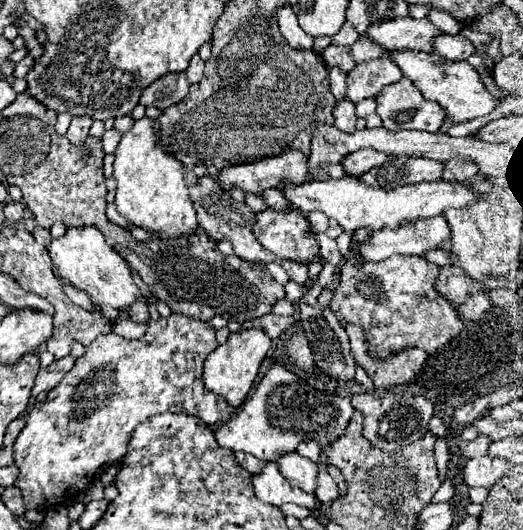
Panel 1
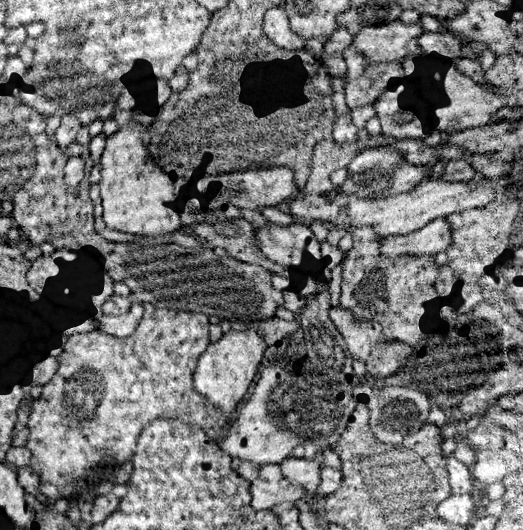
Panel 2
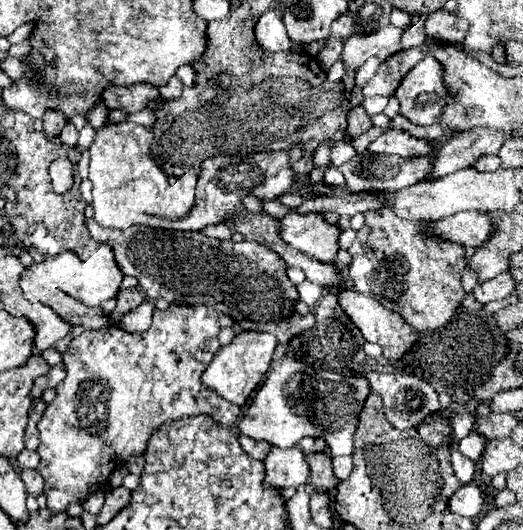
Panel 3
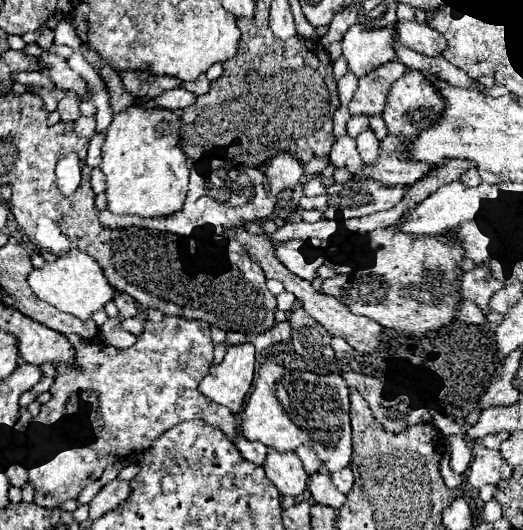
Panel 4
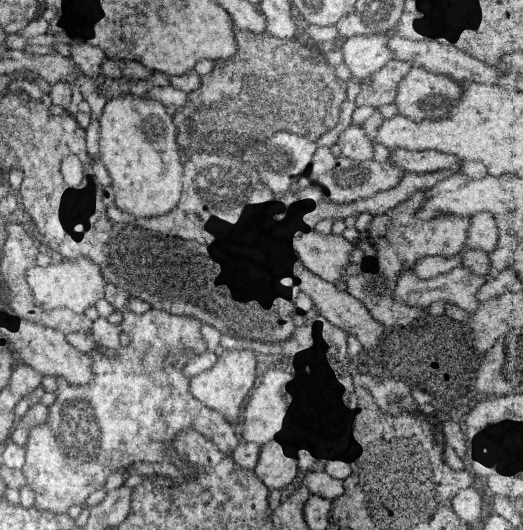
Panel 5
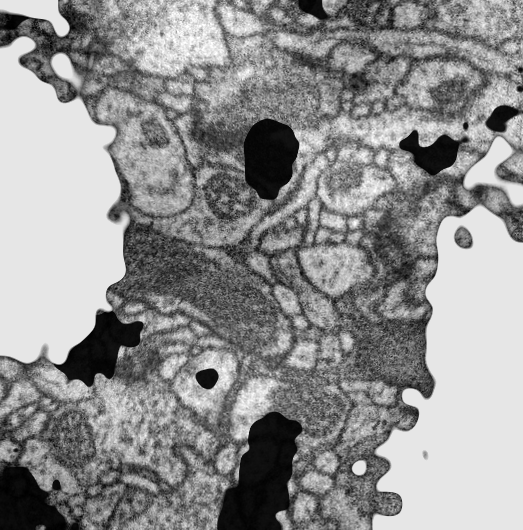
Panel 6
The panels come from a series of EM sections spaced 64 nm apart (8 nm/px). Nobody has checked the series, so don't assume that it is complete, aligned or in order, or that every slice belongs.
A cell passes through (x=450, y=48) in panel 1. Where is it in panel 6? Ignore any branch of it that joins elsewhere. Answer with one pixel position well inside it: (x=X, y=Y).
(x=410, y=16)

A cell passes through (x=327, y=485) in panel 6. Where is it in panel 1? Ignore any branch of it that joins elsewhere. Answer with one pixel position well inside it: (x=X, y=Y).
(x=298, y=472)

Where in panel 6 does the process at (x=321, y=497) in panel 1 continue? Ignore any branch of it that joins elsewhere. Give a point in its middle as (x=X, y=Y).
(x=326, y=461)

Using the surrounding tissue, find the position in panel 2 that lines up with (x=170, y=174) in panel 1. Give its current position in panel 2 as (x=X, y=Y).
(x=155, y=189)

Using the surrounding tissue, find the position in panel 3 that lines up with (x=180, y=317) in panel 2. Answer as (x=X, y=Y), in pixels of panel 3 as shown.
(x=194, y=316)

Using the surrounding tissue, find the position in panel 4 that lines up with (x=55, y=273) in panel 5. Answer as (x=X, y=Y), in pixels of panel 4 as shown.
(x=53, y=278)

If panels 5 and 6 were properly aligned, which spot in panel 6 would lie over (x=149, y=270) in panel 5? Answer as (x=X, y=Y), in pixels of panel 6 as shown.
(x=150, y=272)

